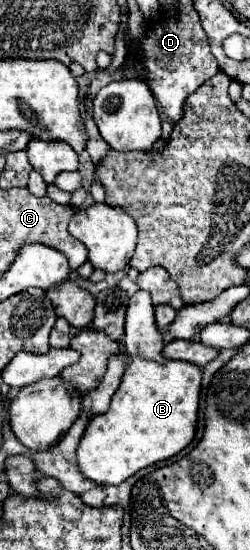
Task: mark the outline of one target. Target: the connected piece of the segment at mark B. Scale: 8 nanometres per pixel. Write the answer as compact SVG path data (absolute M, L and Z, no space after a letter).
M138 291L128 301L128 313L125 317L124 347L128 353L128 367L124 371L122 383L112 397L108 413L94 417L88 423L88 429L78 447L78 465L80 471L102 485L120 485L134 473L144 467L156 465L158 461L166 461L178 455L184 447L194 441L196 425L198 425L198 403L200 403L200 387L202 387L202 369L194 363L172 361L162 355L166 339L156 327L154 319L154 303L148 291Z

